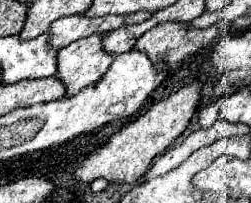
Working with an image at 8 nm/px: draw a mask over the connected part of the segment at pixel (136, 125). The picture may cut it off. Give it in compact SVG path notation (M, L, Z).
M195 80L193 84L177 90L175 94L163 98L161 102L155 102L141 118L133 120L123 130L115 132L105 146L101 146L99 150L95 150L91 156L87 156L81 162L81 166L75 170L73 178L79 182L87 182L87 184L97 178L105 178L109 184L137 182L151 166L151 160L155 156L159 156L167 146L171 146L177 136L183 134L183 130L187 128L191 116L199 108L199 104L201 104L201 82Z

